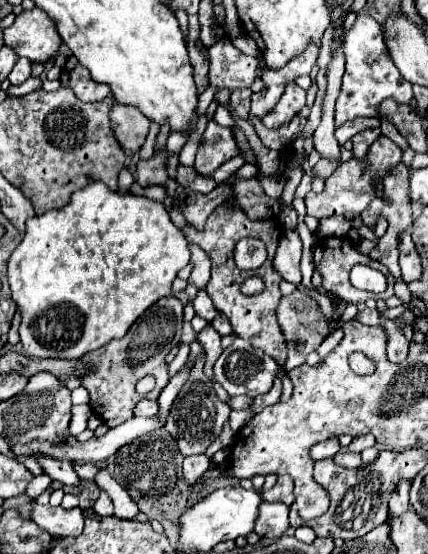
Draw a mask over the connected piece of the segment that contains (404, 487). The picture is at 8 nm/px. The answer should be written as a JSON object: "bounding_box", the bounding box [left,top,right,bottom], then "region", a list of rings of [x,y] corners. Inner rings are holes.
{"bounding_box":[389,480,411,516],"region":[[[405,480],[399,482],[399,486],[395,486],[391,500],[389,500],[391,514],[401,516],[403,512],[409,510],[409,488],[411,488],[411,482],[405,482]]]}

